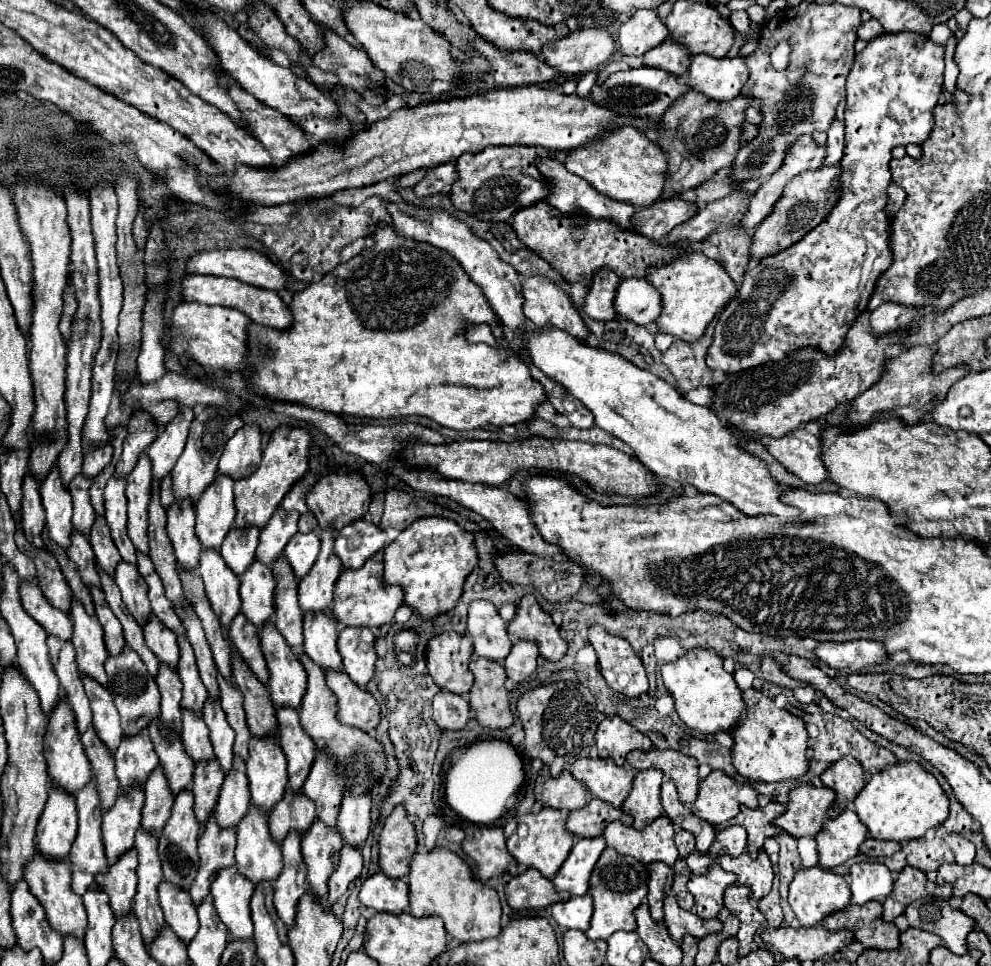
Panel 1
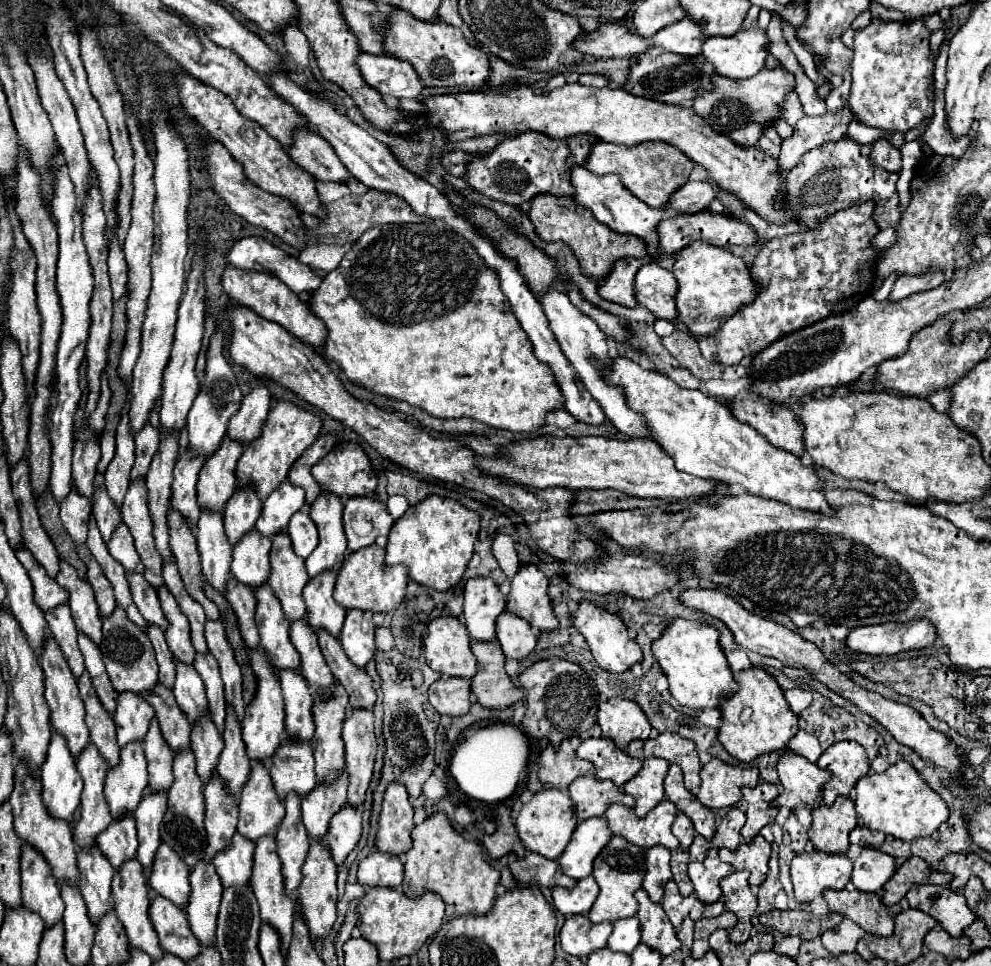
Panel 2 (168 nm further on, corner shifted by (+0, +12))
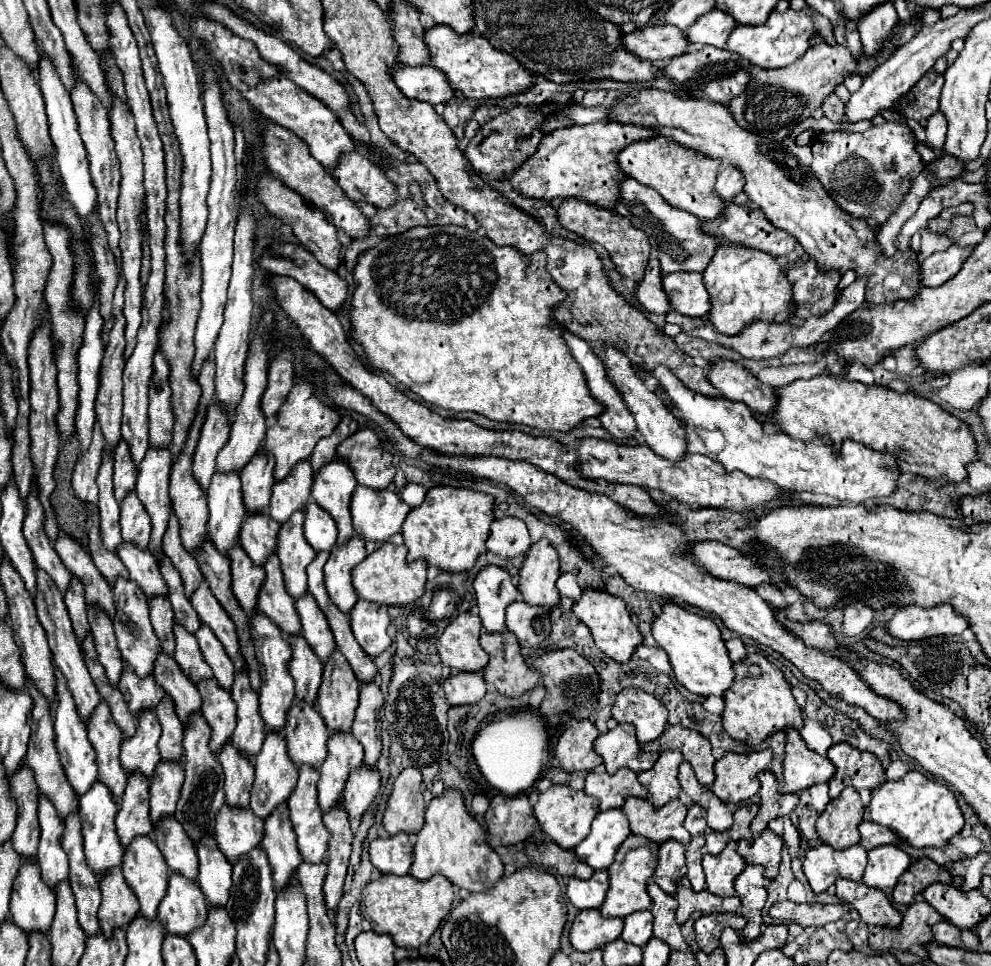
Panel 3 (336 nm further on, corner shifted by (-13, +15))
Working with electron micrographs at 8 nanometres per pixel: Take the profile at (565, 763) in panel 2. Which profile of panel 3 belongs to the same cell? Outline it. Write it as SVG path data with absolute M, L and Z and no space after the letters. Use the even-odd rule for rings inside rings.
M567 719L565 731L559 737L555 747L555 757L565 771L591 771L601 763L601 757L593 749L593 741L599 737L599 731L591 719L571 721Z

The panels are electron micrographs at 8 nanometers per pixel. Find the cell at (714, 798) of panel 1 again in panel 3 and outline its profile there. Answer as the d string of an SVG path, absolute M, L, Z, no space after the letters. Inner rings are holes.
M771 749L755 753L725 753L715 763L715 783L711 791L725 803L741 803L759 791L757 773L765 771L773 757Z

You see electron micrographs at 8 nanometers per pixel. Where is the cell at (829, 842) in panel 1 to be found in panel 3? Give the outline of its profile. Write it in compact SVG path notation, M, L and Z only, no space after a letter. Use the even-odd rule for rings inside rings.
M847 787L837 799L831 799L817 819L819 839L835 849L847 849L859 843L859 823L863 821L863 803L857 789Z

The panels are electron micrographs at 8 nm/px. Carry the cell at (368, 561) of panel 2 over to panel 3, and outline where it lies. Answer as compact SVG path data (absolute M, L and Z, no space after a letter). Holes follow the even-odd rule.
M391 541L383 543L381 549L373 551L353 569L353 587L357 595L365 601L383 603L383 605L409 605L425 593L427 583L427 563L417 559L407 563L407 547L393 545Z

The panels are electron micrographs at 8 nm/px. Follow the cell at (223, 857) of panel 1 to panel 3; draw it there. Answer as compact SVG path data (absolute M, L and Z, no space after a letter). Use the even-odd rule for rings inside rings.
M231 741L223 745L223 751L219 753L219 761L225 769L225 797L227 805L231 807L249 807L249 795L251 785L255 779L253 761L235 749Z

